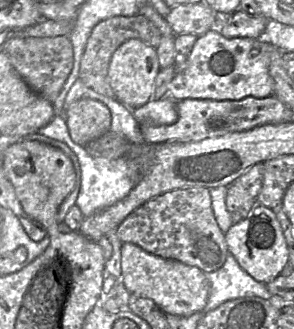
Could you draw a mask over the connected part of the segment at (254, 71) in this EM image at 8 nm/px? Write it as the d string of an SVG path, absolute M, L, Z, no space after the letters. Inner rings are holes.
M211 29L198 36L186 61L186 68L176 73L169 84L169 97L175 101L184 99L241 100L251 96L266 98L274 93L274 83L269 74L271 44L264 38L232 38L222 36L218 29Z

